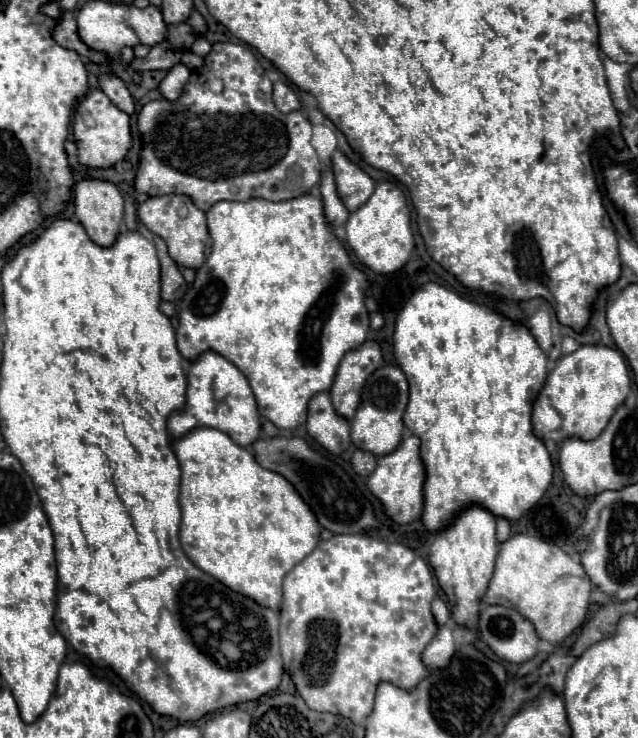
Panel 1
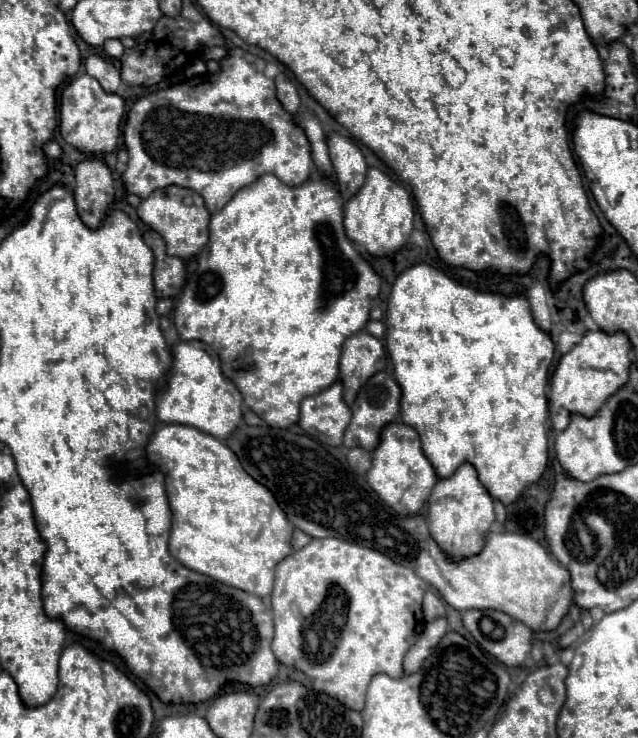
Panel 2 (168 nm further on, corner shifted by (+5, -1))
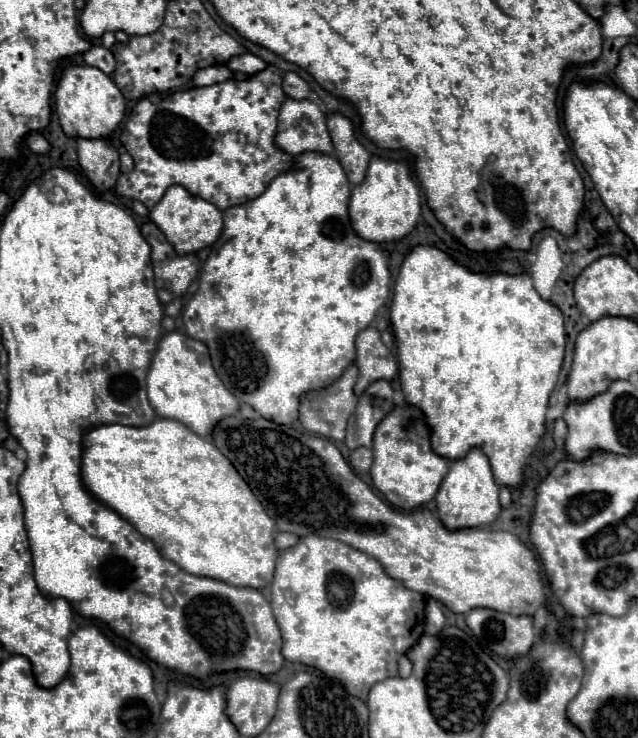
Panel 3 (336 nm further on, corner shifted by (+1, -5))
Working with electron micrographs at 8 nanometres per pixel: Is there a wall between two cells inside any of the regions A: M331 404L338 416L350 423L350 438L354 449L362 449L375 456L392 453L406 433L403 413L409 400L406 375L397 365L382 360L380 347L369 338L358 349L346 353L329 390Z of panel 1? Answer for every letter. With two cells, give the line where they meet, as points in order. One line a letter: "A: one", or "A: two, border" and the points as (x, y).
A: two, border (384, 362), (367, 377), (362, 386), (360, 401), (354, 416), (349, 420)

